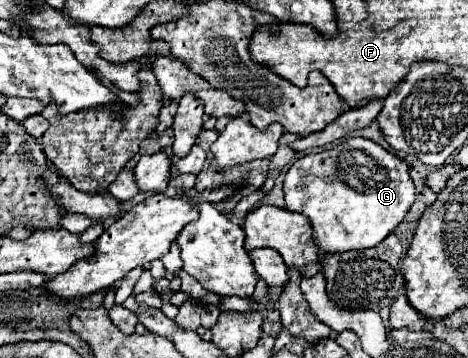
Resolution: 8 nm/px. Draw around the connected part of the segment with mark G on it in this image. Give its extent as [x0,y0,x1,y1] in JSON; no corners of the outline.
[284,137,414,253]

